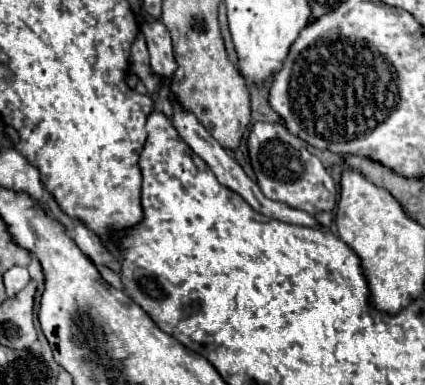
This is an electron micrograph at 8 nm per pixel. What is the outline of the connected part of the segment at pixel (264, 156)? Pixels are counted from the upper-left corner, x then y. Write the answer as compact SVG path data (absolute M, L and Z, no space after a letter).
M254 123L252 131L248 135L248 153L250 153L250 163L256 175L256 181L262 189L262 193L268 199L286 203L294 209L302 209L310 215L316 215L320 211L332 211L336 207L336 185L332 181L332 177L328 175L328 171L324 169L324 165L320 163L320 159L316 155L312 155L308 149L308 143L302 141L300 137L292 135L286 131L284 125L280 123Z

